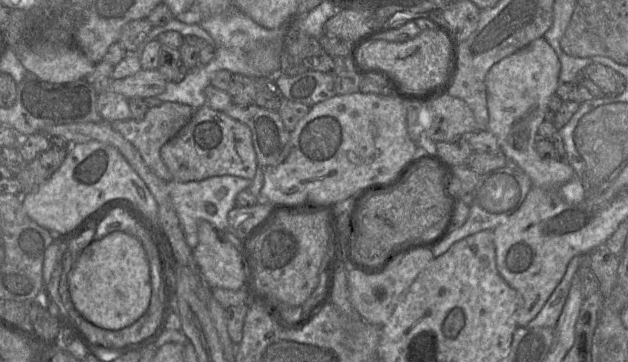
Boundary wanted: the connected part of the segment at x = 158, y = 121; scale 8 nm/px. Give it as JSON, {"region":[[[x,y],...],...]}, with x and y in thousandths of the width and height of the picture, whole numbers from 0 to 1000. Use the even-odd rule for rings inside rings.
{"region":[[[260,282],[248,296],[239,296],[225,331],[193,331],[175,340],[180,359],[191,367],[223,423],[232,456],[263,503],[275,497],[272,478],[260,448],[255,425],[256,409],[304,331],[311,304],[295,287],[280,282]]]}

